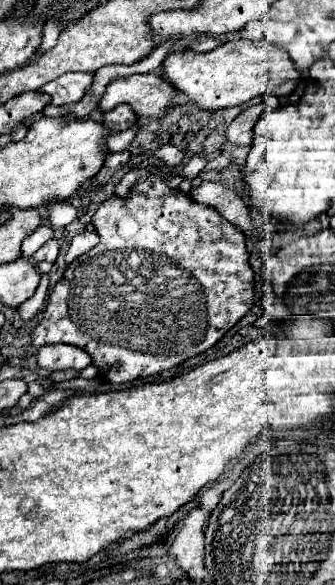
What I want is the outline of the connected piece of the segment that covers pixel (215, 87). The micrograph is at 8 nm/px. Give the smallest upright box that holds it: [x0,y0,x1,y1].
[163,39,301,111]

